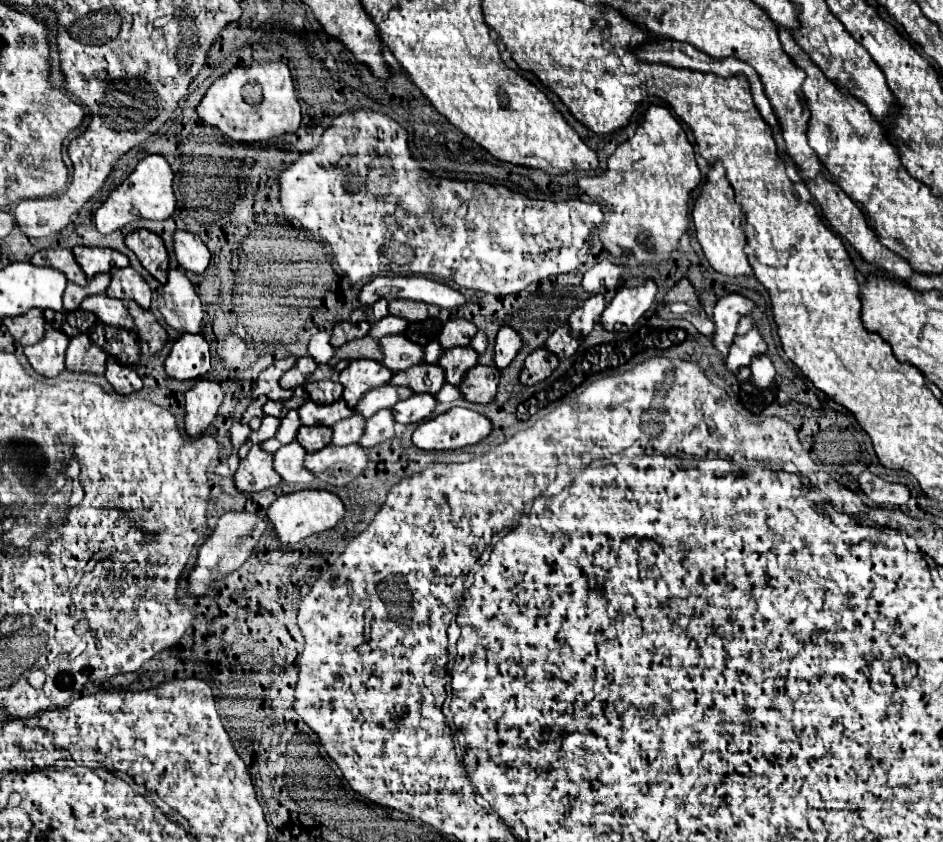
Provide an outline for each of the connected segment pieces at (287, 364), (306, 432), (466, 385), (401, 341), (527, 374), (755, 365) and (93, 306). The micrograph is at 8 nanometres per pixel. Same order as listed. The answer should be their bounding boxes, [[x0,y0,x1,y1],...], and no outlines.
[[252,356,296,402],[296,426,332,452],[458,364,500,404],[378,334,424,372],[520,348,558,386],[750,354,776,390],[82,294,134,330]]

